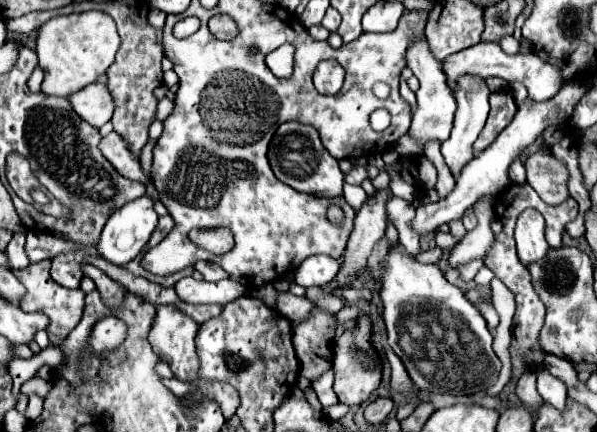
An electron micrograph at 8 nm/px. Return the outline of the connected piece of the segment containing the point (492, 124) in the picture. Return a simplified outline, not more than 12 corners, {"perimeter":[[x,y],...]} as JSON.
{"perimeter":[[509,89],[489,97],[485,129],[475,141],[475,153],[491,141],[515,117],[513,93]]}

